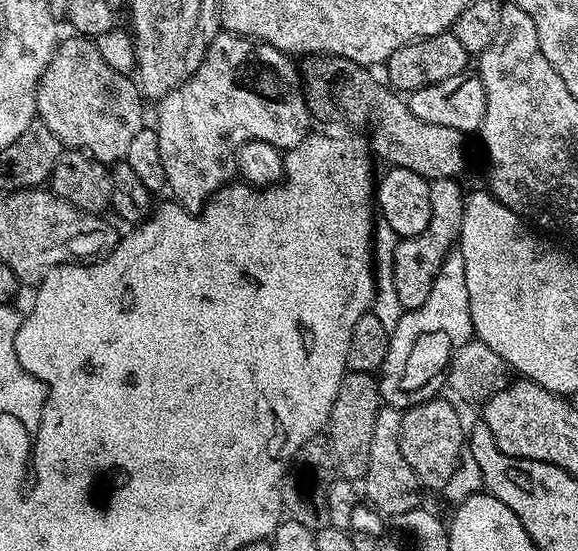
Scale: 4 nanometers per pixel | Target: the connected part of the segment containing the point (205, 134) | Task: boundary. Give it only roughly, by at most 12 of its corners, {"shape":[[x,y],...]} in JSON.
{"shape":[[223,30],[155,105],[171,199],[199,212],[248,140],[309,135],[289,53]]}

